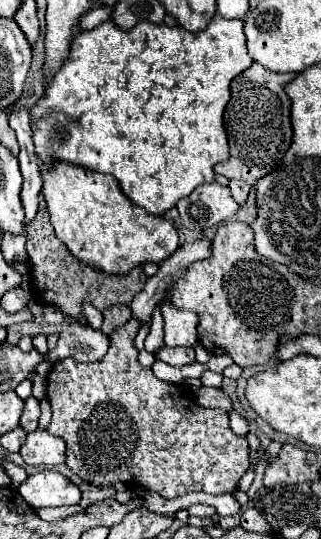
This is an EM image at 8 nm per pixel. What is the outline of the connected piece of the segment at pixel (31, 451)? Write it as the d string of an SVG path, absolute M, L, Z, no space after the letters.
M37 429L27 435L19 453L29 465L61 465L67 461L65 451L67 447L63 439Z

